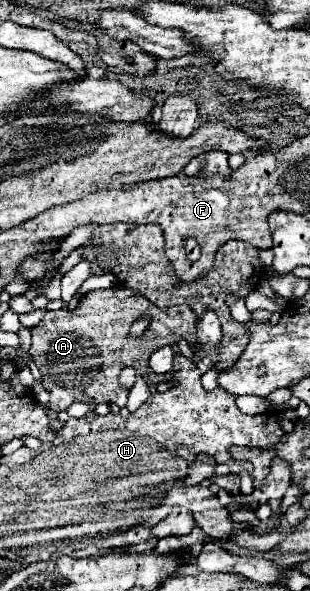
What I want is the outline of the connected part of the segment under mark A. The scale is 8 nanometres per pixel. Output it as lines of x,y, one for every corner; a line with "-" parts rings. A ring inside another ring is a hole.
93,290
87,292
77,306
75,314
67,310
47,312
43,320
31,328
33,344
31,358
41,372
41,380
45,390
51,394
49,408
53,412
67,410
73,402
83,404
116,404
120,408
126,406
129,390
119,384
119,374
125,366
137,370
141,378
147,380
149,356
163,346
173,346
179,338
185,338
192,349
197,345
195,334
197,317
193,310
183,304
161,310
153,306
143,296
133,296
129,300
119,300
115,290
-
141,314
151,314
149,330
141,338
131,338
129,328
-
187,332
187,334
185,334
-
194,340
194,345
193,342
-
119,390
119,392
117,392

